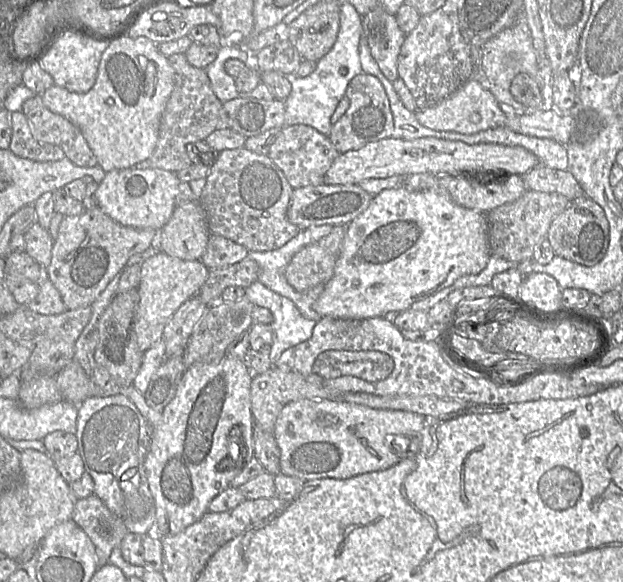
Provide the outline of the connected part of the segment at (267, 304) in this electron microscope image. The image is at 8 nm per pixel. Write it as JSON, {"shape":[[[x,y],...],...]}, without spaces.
{"shape":[[[259,280],[253,282],[245,291],[248,300],[255,306],[269,309],[273,315],[270,324],[273,330],[270,351],[272,366],[285,350],[311,337],[317,322],[305,318],[290,299],[273,292]]]}

